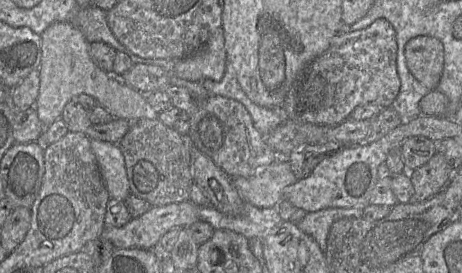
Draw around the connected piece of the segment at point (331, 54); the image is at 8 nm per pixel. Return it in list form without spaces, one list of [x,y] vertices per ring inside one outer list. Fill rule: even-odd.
[[[377,19],[361,30],[338,34],[323,54],[297,74],[283,103],[282,114],[286,120],[334,127],[346,120],[358,106],[376,104],[382,108],[392,107],[401,85],[396,69],[396,52],[396,33],[385,19]]]

